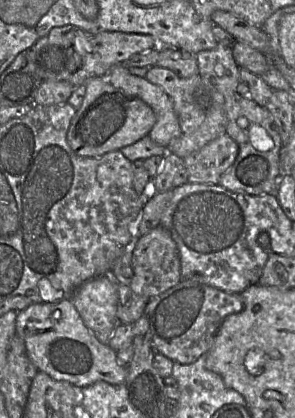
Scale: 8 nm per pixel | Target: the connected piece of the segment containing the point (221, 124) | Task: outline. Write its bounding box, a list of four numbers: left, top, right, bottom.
[145,66,228,158]

